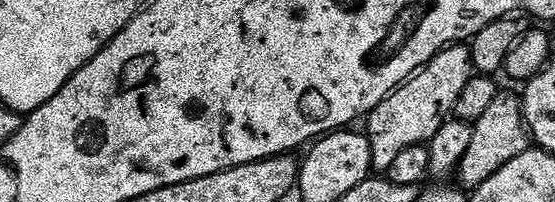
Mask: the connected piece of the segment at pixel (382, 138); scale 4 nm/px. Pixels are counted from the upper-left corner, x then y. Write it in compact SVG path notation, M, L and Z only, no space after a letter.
M470 45L447 46L389 97L381 100L381 104L377 104L377 108L373 108L365 118L365 133L371 145L372 171L387 171L404 148L431 143L433 136L437 136L440 128L454 115L461 91L475 73Z

